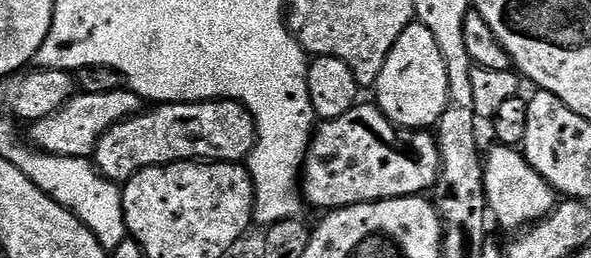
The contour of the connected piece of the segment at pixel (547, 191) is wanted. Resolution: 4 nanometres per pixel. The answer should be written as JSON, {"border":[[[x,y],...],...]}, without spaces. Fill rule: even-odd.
{"border":[[[493,143],[484,161],[484,193],[491,219],[511,234],[519,233],[550,215],[558,203],[558,194],[526,162],[523,151]]]}

